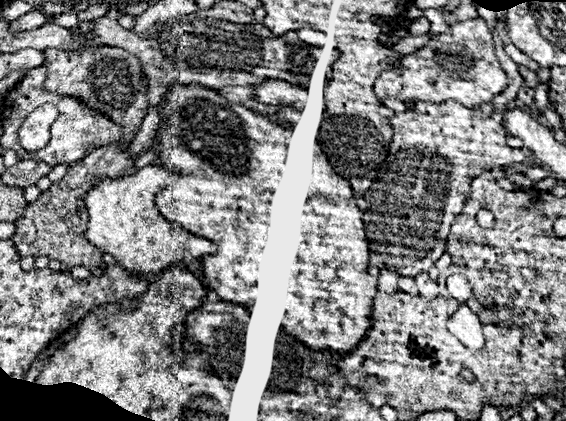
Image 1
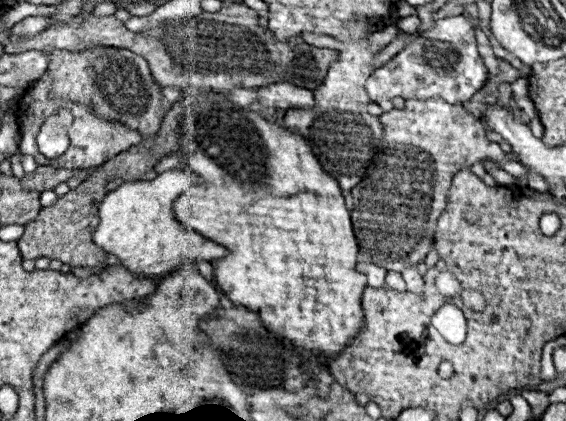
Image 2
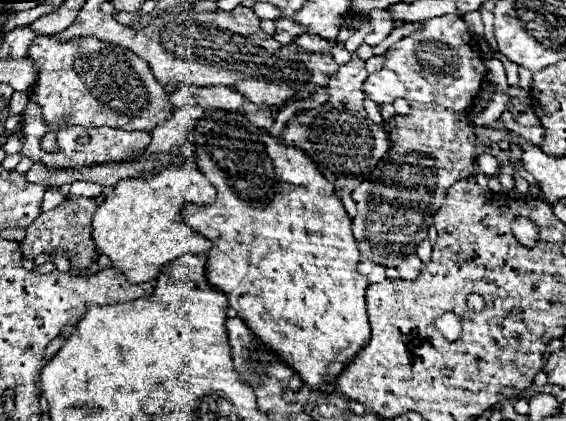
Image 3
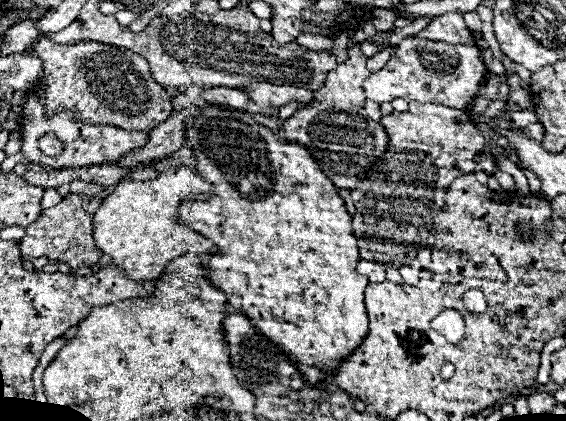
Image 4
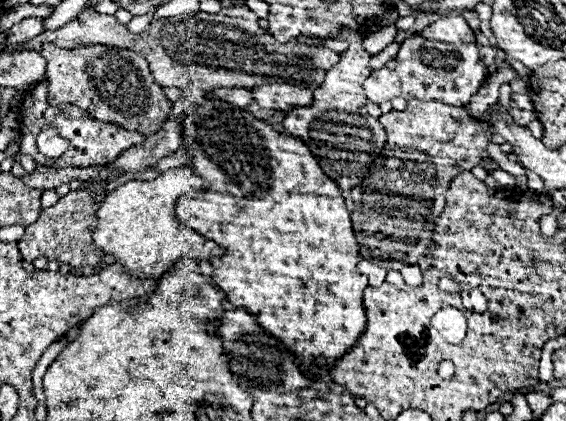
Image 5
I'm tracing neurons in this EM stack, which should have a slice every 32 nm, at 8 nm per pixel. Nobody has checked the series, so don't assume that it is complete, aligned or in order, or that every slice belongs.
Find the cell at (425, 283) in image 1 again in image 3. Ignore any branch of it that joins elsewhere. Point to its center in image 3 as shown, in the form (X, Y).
(410, 267)

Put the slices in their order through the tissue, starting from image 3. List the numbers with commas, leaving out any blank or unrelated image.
3, 4, 5, 2, 1

